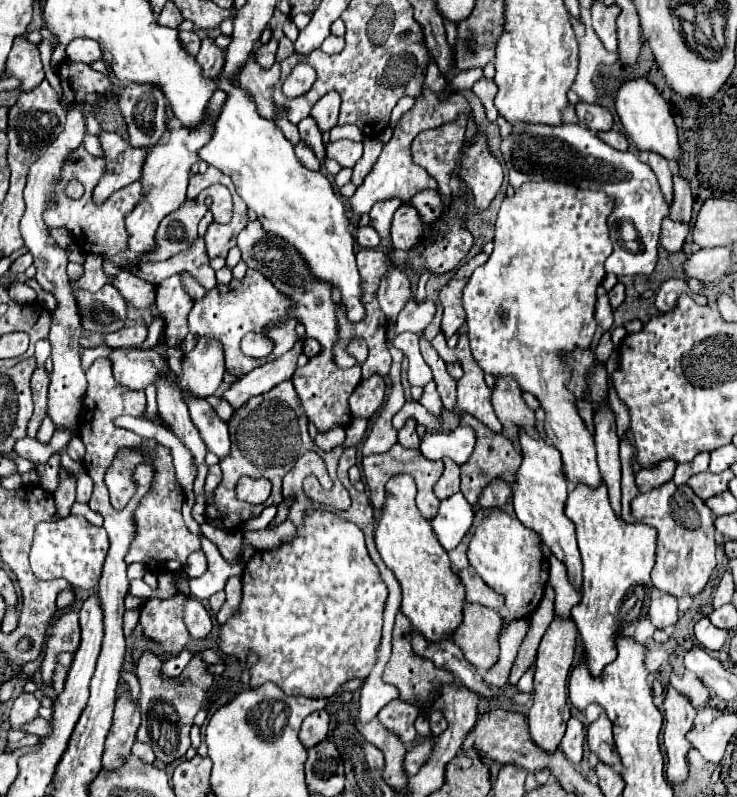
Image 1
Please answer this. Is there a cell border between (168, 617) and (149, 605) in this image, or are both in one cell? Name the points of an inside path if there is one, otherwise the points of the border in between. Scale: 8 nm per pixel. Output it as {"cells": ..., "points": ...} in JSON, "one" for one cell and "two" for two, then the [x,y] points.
{"cells":"one","points":[[159,611]]}

